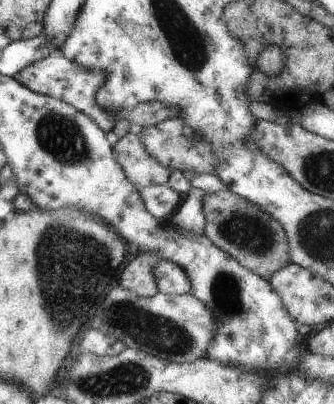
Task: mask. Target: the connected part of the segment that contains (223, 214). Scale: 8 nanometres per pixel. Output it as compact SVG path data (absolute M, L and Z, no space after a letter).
M228 189L208 193L202 201L205 212L204 234L239 264L266 279L290 261L288 237L283 226L271 214L261 211L248 199Z

